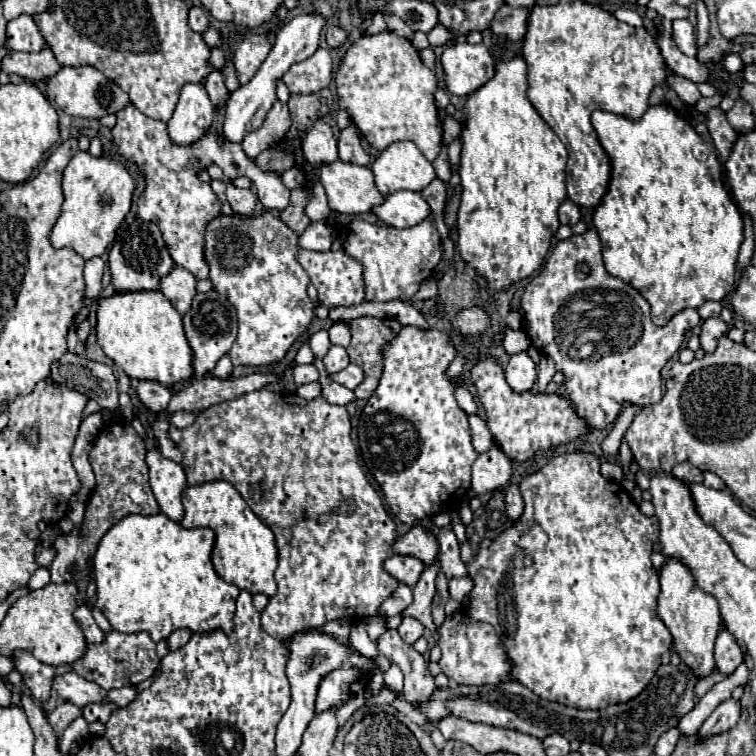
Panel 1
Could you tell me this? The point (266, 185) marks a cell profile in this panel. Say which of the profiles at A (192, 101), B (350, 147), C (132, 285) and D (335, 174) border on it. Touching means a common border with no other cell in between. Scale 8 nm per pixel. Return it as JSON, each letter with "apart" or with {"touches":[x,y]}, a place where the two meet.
{"A":{"touches":[182,145]},"B":"apart","C":{"touches":[161,236]},"D":"apart"}

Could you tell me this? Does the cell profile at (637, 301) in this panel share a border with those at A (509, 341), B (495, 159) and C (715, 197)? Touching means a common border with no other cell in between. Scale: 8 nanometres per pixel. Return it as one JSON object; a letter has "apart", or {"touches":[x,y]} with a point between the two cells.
{"A":{"touches":[527,336]},"B":{"touches":[541,266]},"C":{"touches":[635,288]}}

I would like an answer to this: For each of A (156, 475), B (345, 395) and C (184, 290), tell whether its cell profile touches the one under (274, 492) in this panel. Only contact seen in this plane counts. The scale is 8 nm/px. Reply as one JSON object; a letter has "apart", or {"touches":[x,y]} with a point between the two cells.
{"A":{"touches":[183,472]},"B":{"touches":[331,403]},"C":"apart"}

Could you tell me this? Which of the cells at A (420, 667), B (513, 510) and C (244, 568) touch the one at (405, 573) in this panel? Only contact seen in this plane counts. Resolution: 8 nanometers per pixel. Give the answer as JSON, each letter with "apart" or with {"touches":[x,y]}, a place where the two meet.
{"A":"apart","B":"apart","C":"apart"}

